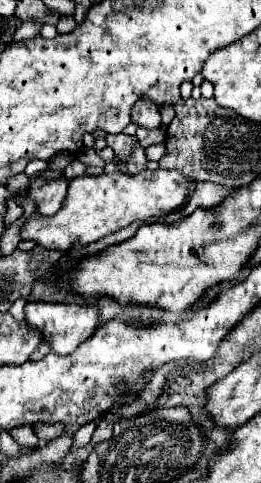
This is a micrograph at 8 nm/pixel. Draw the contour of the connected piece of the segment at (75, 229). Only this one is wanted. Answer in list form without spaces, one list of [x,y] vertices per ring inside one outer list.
[[[141,170],[133,176],[129,174],[101,174],[101,176],[81,176],[69,182],[69,192],[63,208],[55,216],[31,214],[21,226],[19,236],[23,240],[35,240],[39,246],[49,250],[69,250],[75,246],[91,244],[131,222],[149,222],[177,210],[187,196],[193,192],[193,182],[177,170]]]

